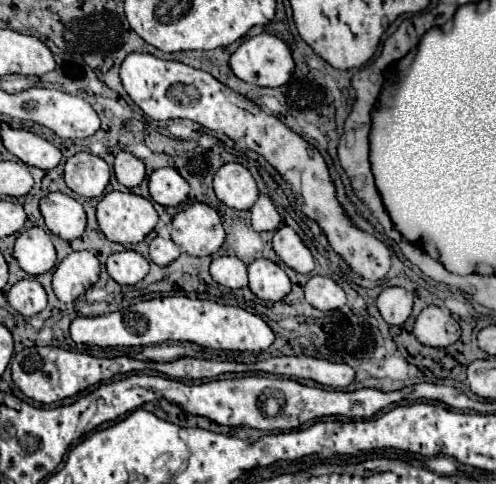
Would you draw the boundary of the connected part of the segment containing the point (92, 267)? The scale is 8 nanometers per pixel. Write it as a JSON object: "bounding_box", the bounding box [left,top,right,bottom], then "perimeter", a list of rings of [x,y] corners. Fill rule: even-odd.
{"bounding_box":[53,251,101,303],"perimeter":[[[75,251],[67,255],[53,273],[53,291],[59,301],[73,303],[93,283],[101,271],[99,259],[89,251]]]}

